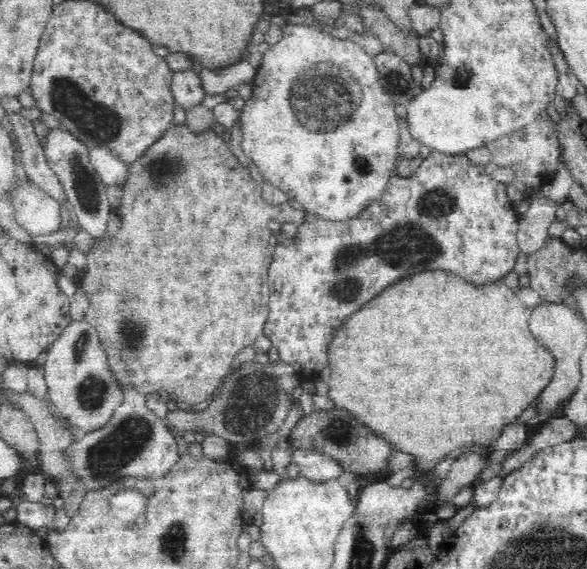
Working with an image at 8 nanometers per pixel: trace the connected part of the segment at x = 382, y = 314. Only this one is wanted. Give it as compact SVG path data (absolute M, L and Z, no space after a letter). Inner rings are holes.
M421 273L411 279L403 279L391 287L387 295L381 299L373 301L371 307L361 309L347 321L347 329L343 335L339 331L335 332L335 339L331 342L328 351L328 365L331 371L330 381L328 382L328 396L334 403L334 407L349 412L353 418L357 419L359 424L363 423L367 429L377 433L383 441L387 441L395 451L403 451L411 455L411 465L417 467L422 473L435 469L435 465L442 461L446 455L452 451L461 449L461 447L483 447L486 450L494 449L494 441L501 437L506 425L513 423L517 417L523 415L523 411L538 399L541 393L546 389L551 381L556 364L555 358L545 347L539 345L538 341L529 333L528 319L530 318L532 308L525 306L517 298L517 295L506 284L499 281L492 284L476 286L468 281L457 279L454 273ZM387 319L393 325L395 319L395 329L383 329L383 321Z

